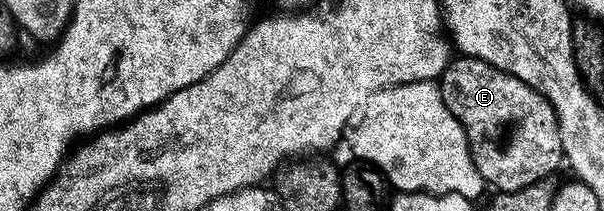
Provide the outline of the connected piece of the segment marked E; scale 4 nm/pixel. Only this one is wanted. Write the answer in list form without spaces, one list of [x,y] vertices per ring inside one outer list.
[[[458,57],[449,63],[445,75],[439,79],[447,108],[461,121],[467,132],[469,147],[473,153],[479,172],[494,191],[502,194],[519,192],[537,186],[544,178],[552,178],[565,162],[565,149],[561,125],[553,106],[537,90],[533,90],[523,80],[487,64],[483,60]]]

